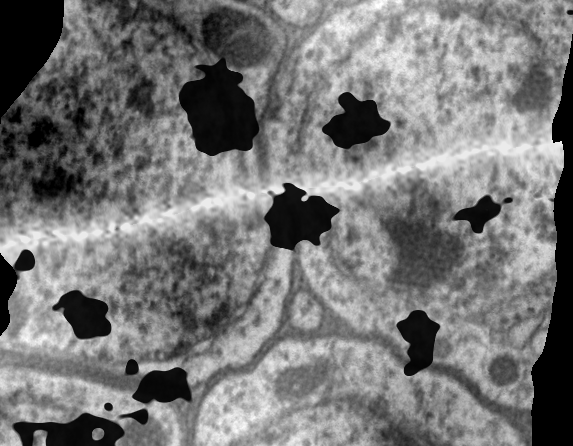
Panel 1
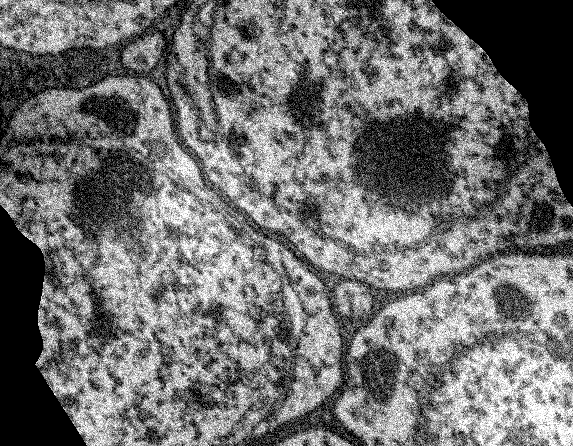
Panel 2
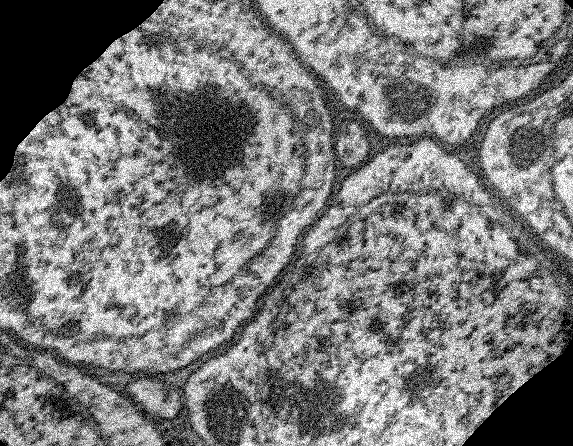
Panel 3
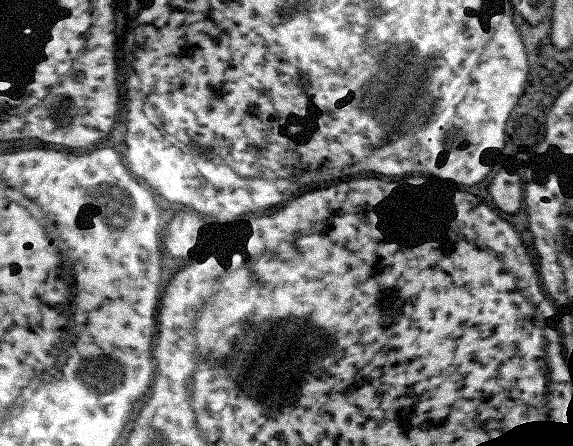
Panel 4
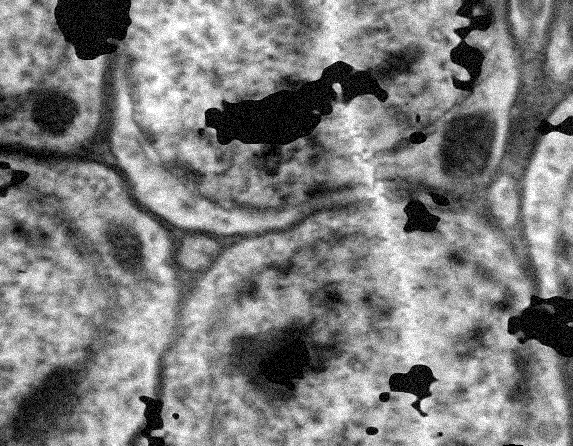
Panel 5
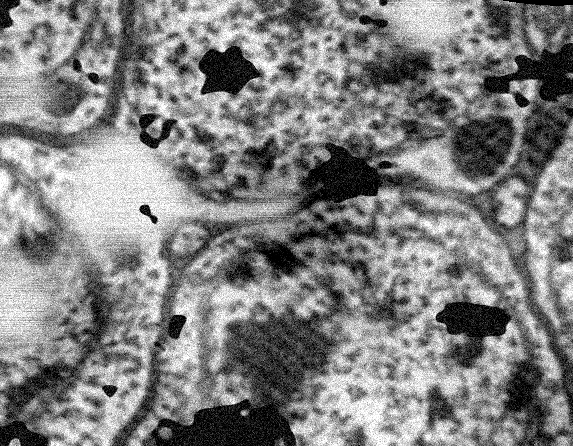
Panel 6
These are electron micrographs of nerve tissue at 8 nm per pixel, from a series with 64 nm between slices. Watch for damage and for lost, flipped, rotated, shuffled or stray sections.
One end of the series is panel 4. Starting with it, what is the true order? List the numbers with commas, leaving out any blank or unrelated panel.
4, 2, 3, 6, 5, 1

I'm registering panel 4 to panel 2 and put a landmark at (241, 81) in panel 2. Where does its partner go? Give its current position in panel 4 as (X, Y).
(442, 261)

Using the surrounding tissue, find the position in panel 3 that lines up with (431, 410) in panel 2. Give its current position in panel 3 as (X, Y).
(444, 43)

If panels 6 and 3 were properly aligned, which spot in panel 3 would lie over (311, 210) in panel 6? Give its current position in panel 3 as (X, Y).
(277, 258)

